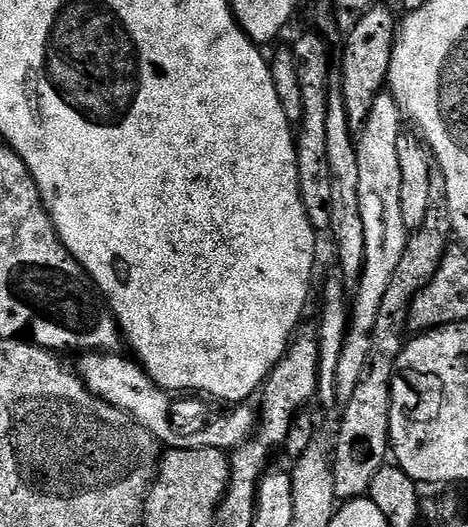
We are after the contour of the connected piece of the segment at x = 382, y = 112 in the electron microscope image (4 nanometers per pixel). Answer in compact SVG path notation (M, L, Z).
M382 92L371 104L371 112L365 125L359 131L356 139L357 155L359 156L359 216L363 216L363 248L365 249L365 268L357 281L355 293L357 299L352 299L349 315L349 331L345 336L343 350L339 356L339 372L337 373L337 397L348 400L351 392L355 392L355 384L363 376L363 368L367 364L367 352L371 352L372 333L375 320L379 316L379 304L383 304L383 296L391 284L391 276L395 276L395 268L399 268L399 260L403 260L403 248L407 248L410 230L403 224L403 204L401 189L403 188L403 172L399 168L399 148L403 144L401 138L401 122L403 112L397 107L392 94Z

